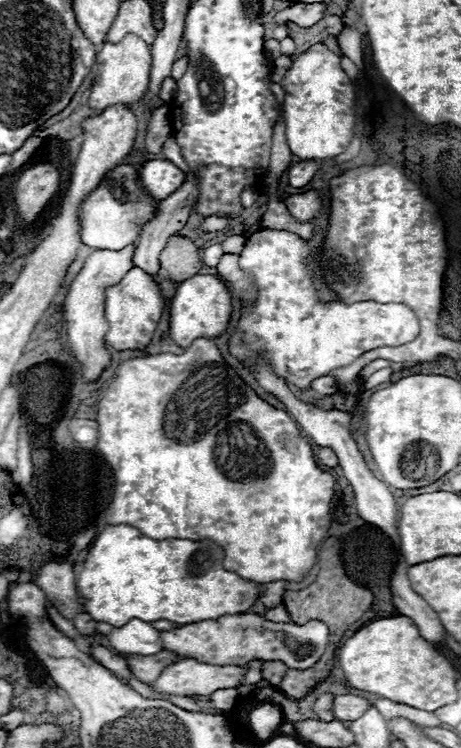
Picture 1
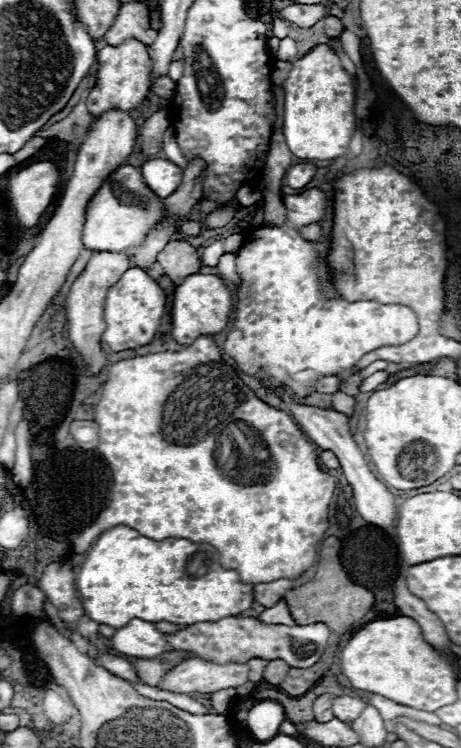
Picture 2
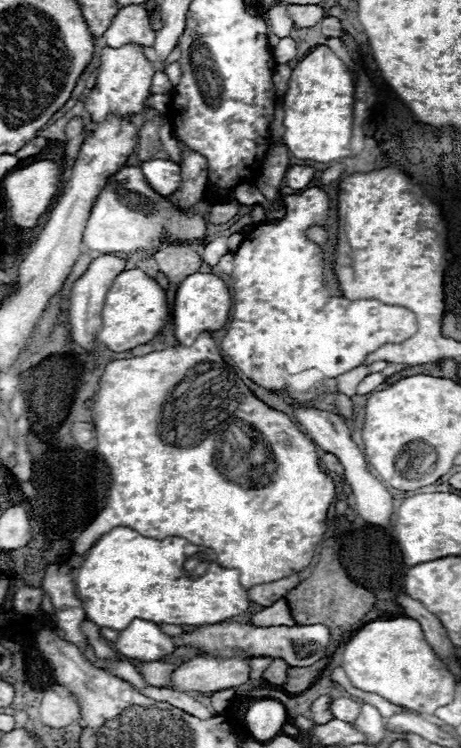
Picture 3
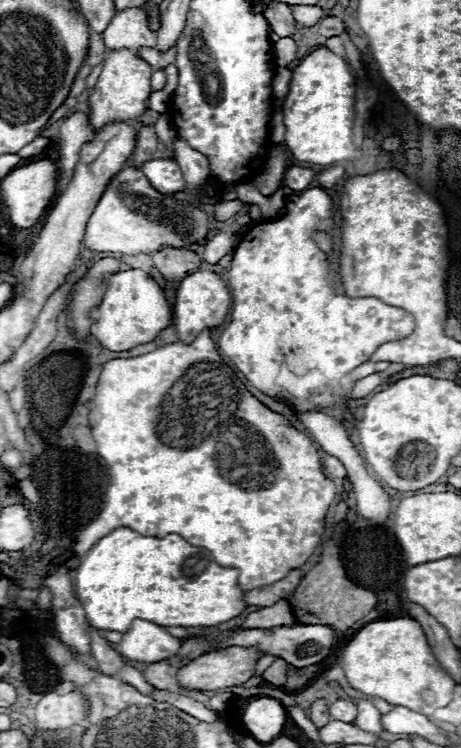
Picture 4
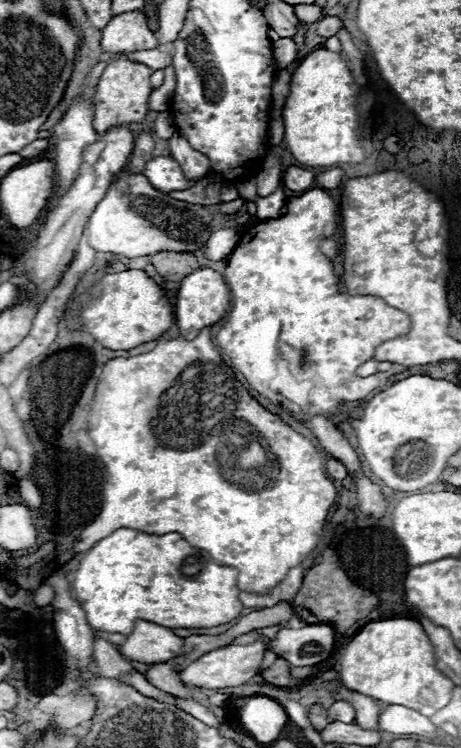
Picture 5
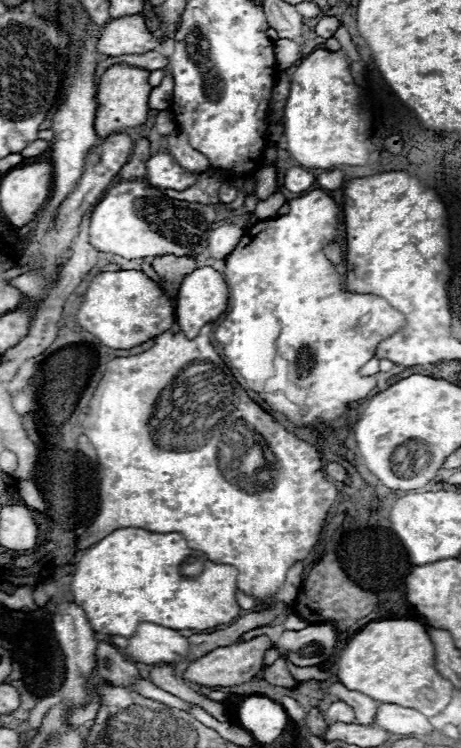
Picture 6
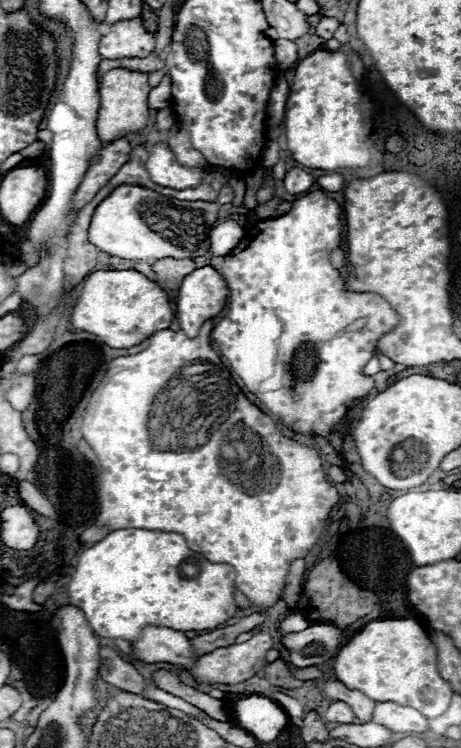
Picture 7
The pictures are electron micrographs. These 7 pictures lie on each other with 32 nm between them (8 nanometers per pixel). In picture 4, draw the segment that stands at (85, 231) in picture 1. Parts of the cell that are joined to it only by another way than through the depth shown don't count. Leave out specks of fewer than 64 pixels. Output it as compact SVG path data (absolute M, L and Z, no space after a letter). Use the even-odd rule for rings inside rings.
M124 168L120 170L114 180L110 180L104 196L96 204L88 228L86 228L86 246L92 248L94 252L114 252L114 254L126 254L126 256L138 256L138 254L154 254L164 248L194 248L194 246L204 246L206 238L210 234L210 224L212 216L206 210L200 210L194 204L182 204L174 200L170 194L160 194L150 186L146 176L140 170L134 168Z

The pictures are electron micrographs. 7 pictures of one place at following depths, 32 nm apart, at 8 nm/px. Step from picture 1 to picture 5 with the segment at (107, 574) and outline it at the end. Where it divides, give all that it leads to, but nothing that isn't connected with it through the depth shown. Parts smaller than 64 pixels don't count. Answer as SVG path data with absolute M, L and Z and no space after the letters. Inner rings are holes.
M118 528L82 556L72 594L96 632L128 636L136 620L166 628L212 628L240 616L236 578L236 568L216 564L204 550L192 548L176 532L156 536Z

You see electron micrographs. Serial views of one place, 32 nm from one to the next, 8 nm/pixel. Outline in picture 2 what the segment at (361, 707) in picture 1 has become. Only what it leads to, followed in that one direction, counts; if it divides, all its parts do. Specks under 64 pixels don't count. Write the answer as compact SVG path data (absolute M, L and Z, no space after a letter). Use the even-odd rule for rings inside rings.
M338 696L332 702L332 712L334 712L334 718L338 718L342 722L352 722L352 720L356 720L360 716L364 706L366 706L366 702L360 700L360 698Z

